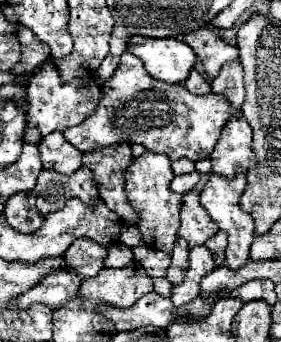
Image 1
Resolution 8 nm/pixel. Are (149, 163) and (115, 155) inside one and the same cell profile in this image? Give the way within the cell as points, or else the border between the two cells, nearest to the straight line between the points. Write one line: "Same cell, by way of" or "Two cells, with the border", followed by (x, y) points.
Two cells, with the border (133, 159), (130, 166), (128, 166), (125, 179), (128, 200), (141, 214), (140, 224), (137, 226)

